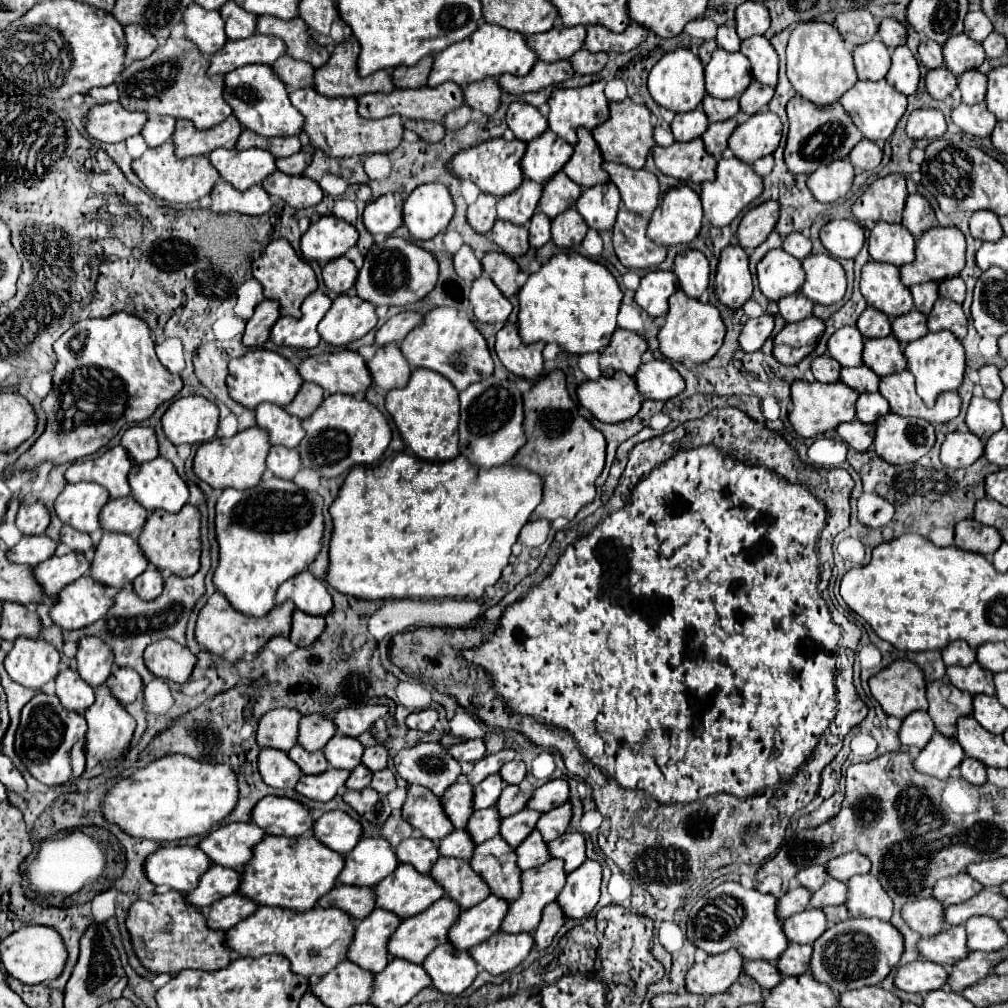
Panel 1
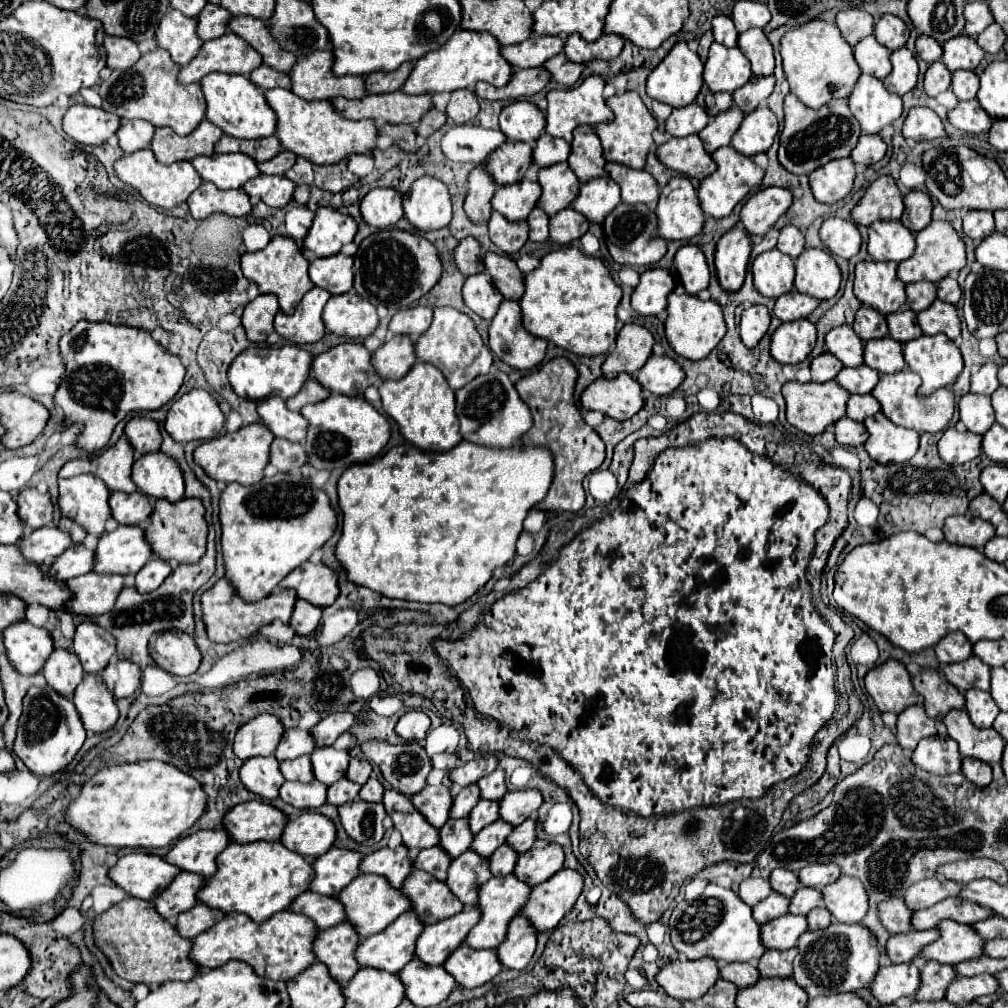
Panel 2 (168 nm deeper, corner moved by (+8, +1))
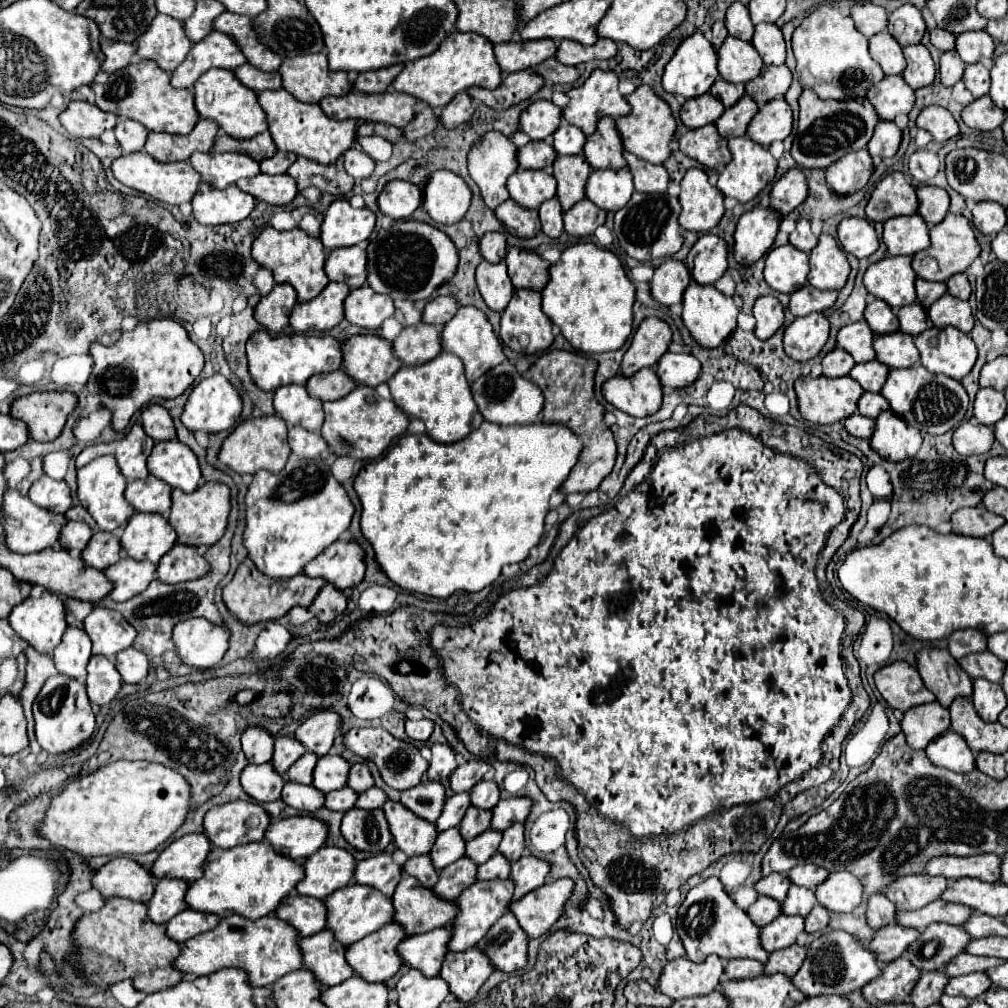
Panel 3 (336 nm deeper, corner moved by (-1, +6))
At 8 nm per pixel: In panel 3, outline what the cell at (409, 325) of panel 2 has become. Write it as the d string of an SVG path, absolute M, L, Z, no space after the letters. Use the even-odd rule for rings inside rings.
M435 297L433 301L427 301L421 321L441 329L453 317L457 307L459 305L457 305L457 301L453 297Z

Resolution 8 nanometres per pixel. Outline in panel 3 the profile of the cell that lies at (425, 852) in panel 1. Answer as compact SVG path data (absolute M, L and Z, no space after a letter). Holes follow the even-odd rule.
M377 853L357 863L353 883L371 885L385 893L387 897L393 895L393 889L397 887L397 881L401 881L401 865L393 861L391 853Z

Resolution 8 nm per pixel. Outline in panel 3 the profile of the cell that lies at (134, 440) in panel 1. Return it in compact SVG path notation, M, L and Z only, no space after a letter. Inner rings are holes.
M149 405L147 409L143 409L143 413L141 413L141 425L143 425L145 433L153 441L175 439L173 419L167 413L167 409L163 409L161 405Z

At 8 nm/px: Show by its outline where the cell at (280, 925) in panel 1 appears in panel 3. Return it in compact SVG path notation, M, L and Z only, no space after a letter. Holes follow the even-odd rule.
M273 913L257 921L249 921L241 915L229 915L221 919L215 929L185 941L179 957L175 959L175 967L183 973L195 975L209 975L223 967L239 967L247 971L251 985L271 985L287 973L303 969L299 941L301 937L297 937L297 931L287 921L273 917Z

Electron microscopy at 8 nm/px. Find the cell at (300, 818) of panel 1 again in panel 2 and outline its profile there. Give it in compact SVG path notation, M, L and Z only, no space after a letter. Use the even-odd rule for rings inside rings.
M252 800L230 808L222 816L222 830L228 832L230 842L246 844L256 840L278 840L286 822L286 816L278 808Z

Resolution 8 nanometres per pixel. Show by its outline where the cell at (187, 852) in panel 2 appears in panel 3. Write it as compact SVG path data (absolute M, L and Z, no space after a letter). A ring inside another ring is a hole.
M205 833L183 835L167 845L167 849L153 863L151 871L157 873L159 879L177 877L193 883L197 877L201 877L201 865L205 865L209 849L211 841L205 837Z

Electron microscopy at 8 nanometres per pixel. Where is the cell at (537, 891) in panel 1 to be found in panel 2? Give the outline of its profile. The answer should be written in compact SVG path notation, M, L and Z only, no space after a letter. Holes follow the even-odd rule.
M516 876L508 878L490 878L486 884L478 888L478 910L480 910L480 920L478 924L470 930L470 934L464 940L464 946L480 950L480 948L496 948L500 938L504 938L504 926L518 914L520 906L526 902L530 894L530 886L524 886L524 882L516 882Z

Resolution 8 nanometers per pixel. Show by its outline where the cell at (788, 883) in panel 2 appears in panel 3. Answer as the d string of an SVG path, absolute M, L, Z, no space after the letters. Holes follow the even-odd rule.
M771 873L767 877L763 877L755 889L761 893L761 895L767 895L767 897L773 897L777 901L785 901L785 893L789 891L791 883L789 883L789 875L785 873Z

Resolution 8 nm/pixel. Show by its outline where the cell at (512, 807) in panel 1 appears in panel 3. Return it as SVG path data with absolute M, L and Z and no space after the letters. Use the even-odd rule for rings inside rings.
M469 807L467 815L463 817L463 821L459 825L459 831L465 837L465 841L469 841L469 839L477 837L479 833L487 831L491 815L493 815L491 809L473 809L473 807Z

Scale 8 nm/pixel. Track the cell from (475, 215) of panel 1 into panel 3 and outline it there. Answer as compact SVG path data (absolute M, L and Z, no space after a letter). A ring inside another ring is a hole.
M497 131L487 133L469 153L469 175L477 183L477 187L481 189L481 197L489 209L495 209L505 199L509 199L505 183L507 183L509 175L515 173L519 167L515 155L517 155L517 147L505 135L501 135Z

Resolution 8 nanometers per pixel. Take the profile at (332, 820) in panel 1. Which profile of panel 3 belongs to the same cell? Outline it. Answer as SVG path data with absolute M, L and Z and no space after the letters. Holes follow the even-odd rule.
M293 815L281 821L273 821L265 839L291 859L303 861L325 845L329 837L329 825L311 815Z

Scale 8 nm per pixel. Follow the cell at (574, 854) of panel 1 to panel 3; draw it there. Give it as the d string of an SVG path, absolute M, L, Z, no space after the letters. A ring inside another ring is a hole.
M525 855L511 867L511 879L515 881L515 895L513 901L523 897L525 893L541 887L551 871L551 863L545 859L539 859L535 855Z

